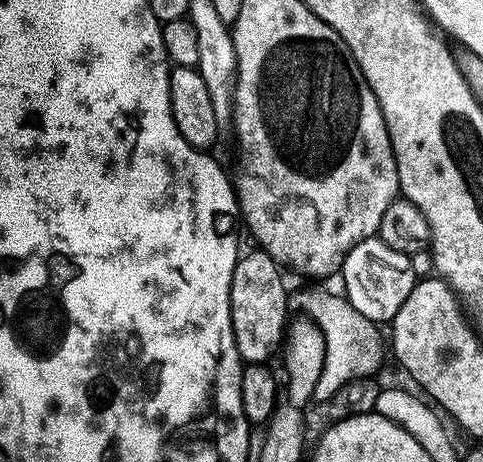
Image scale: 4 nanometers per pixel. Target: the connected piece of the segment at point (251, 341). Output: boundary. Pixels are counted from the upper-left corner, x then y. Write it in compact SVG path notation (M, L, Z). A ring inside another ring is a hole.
M264 251L257 253L242 252L235 263L229 288L229 306L231 307L231 327L235 335L235 347L242 362L265 363L269 356L280 350L287 333L285 315L288 307L287 286L281 278L282 266Z

